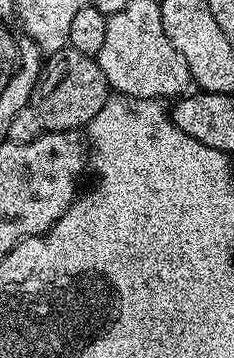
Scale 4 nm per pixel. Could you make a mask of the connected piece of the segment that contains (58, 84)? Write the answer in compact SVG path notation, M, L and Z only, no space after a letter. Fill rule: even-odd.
M68 47L50 54L42 62L29 103L37 115L41 115L46 132L75 133L87 126L97 111L101 111L108 96L109 86L98 60L90 53Z

